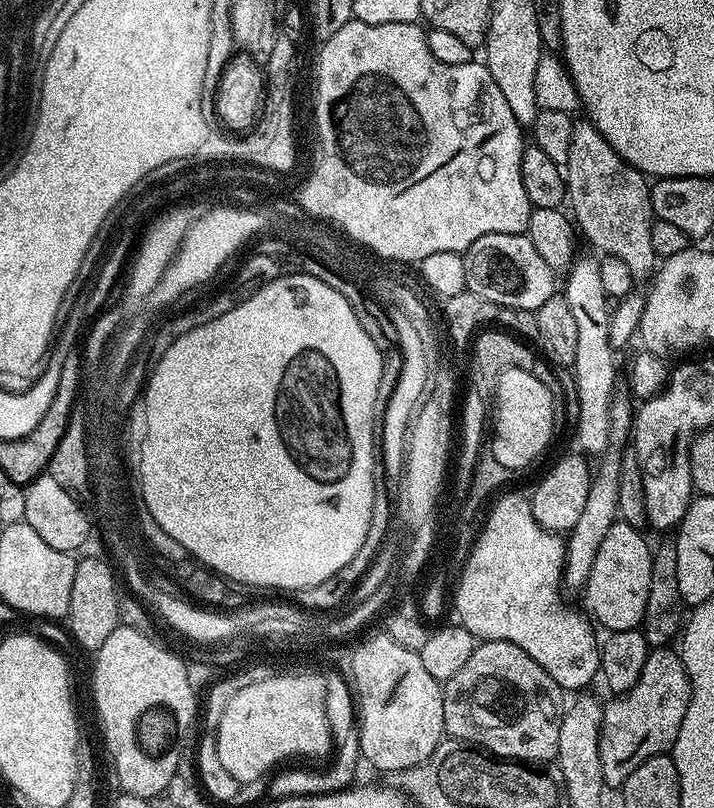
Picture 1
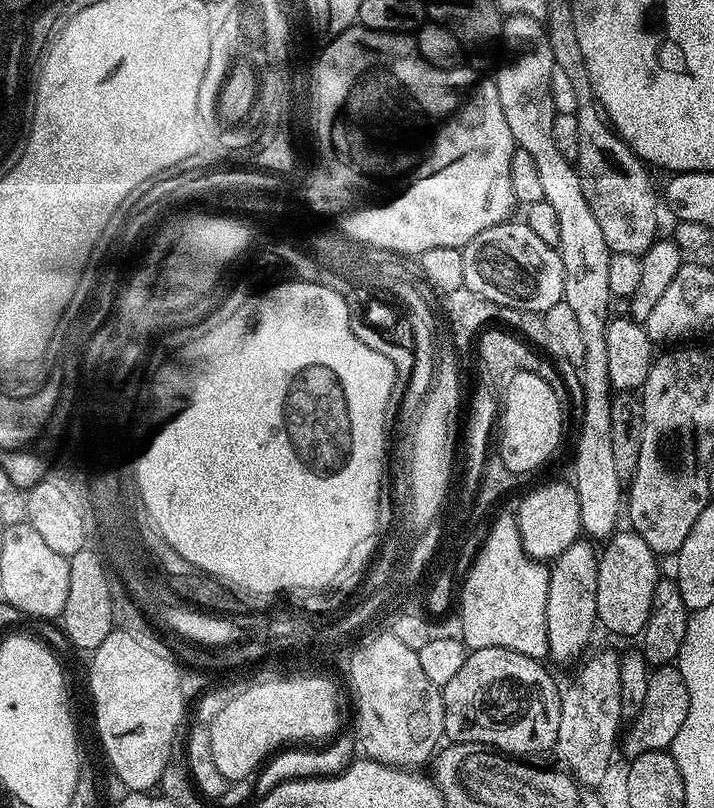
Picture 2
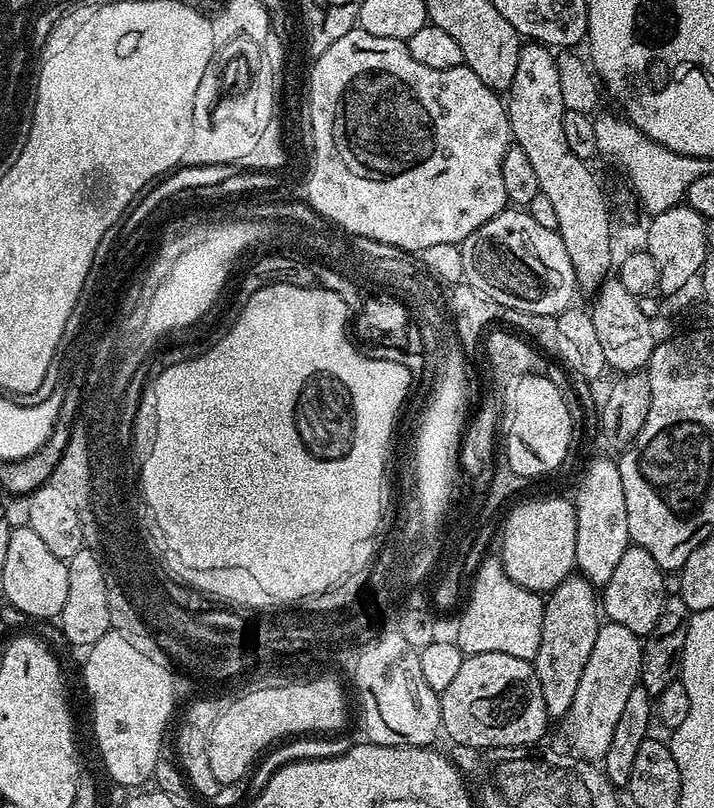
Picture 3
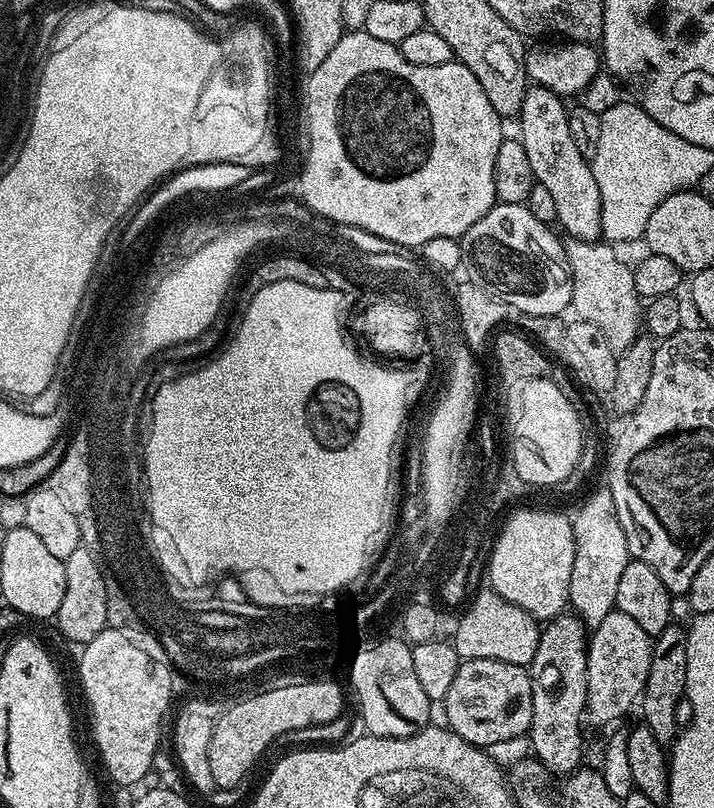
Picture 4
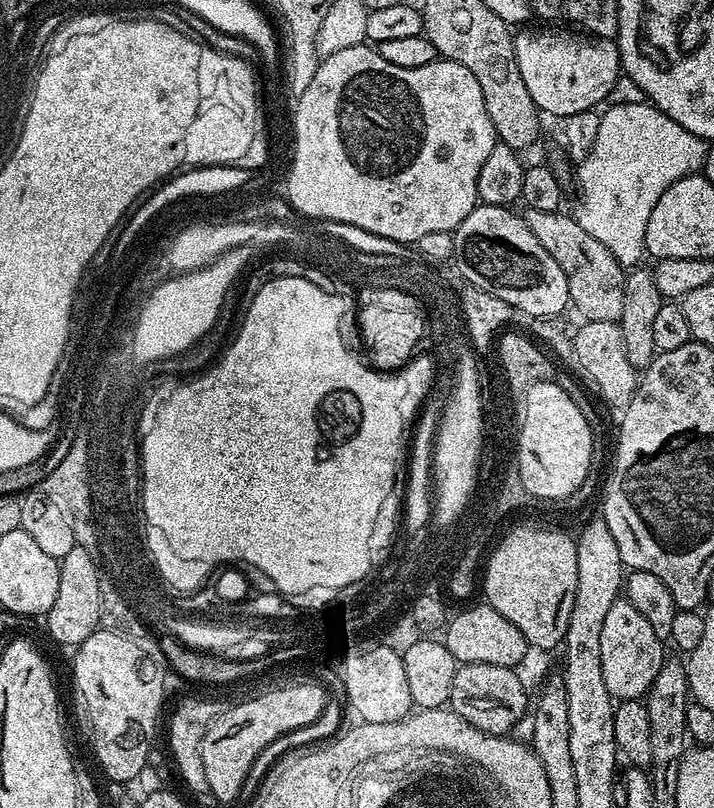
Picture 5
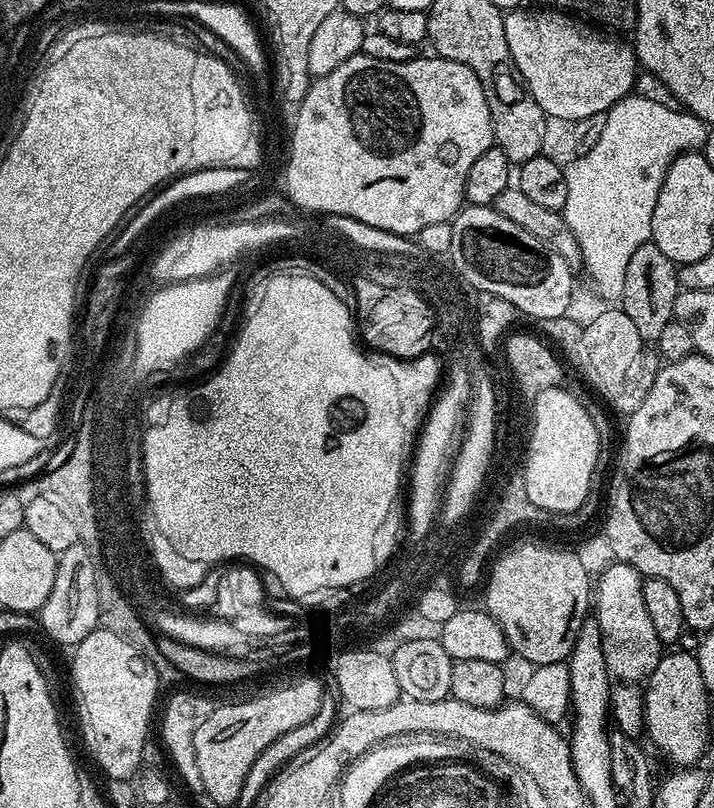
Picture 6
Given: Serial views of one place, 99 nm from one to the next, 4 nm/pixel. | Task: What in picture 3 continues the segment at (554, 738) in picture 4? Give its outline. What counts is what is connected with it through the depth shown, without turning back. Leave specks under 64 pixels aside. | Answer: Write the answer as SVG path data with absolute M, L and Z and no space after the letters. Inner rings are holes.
M568 576L555 590L547 593L542 618L542 642L538 642L534 663L538 686L542 686L542 702L549 717L567 717L574 694L578 691L582 670L586 670L586 662L590 659L590 650L594 650L601 623L602 604L597 589L585 576Z

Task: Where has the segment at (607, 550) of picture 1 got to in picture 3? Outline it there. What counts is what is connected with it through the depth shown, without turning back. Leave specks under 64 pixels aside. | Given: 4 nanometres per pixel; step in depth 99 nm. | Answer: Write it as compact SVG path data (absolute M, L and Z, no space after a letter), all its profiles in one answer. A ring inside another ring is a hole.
M629 546L626 554L614 566L614 574L610 574L610 582L602 585L602 612L611 623L626 626L641 638L649 634L658 626L658 614L662 614L662 606L666 599L664 592L666 573L646 554L646 550Z

